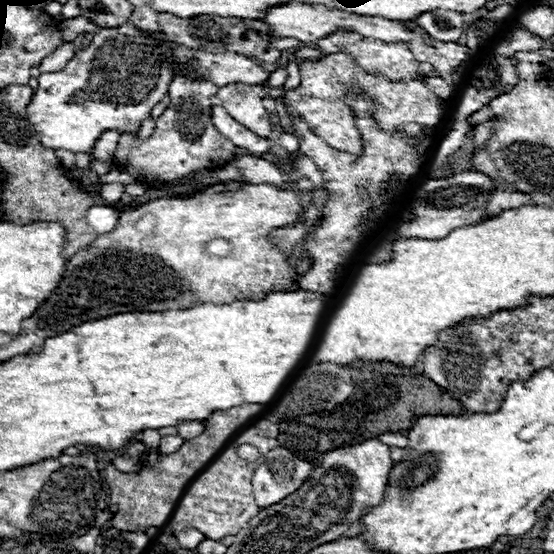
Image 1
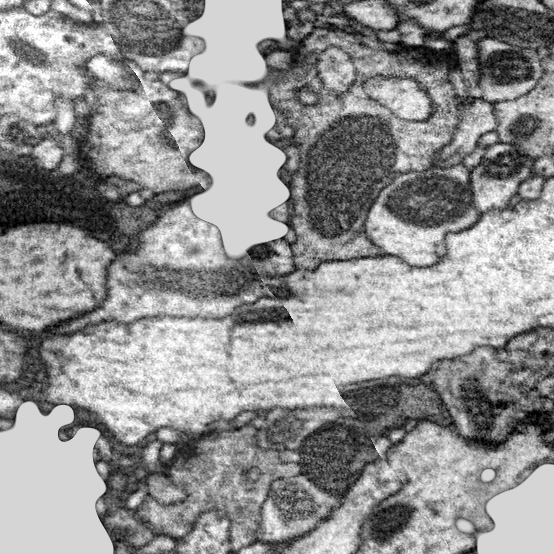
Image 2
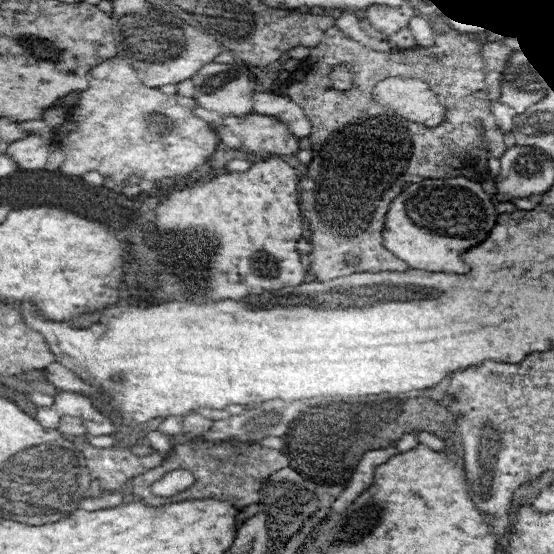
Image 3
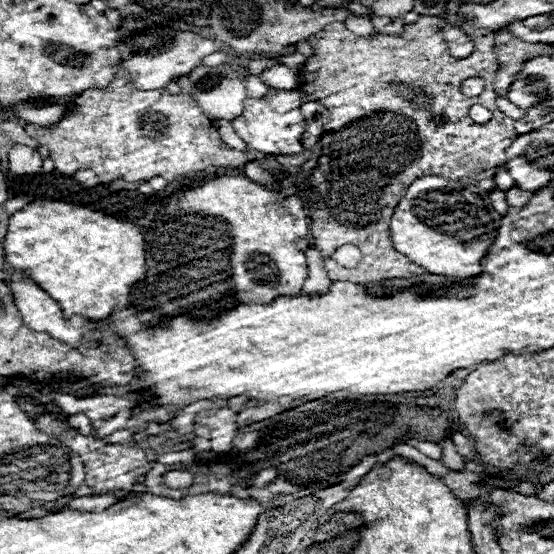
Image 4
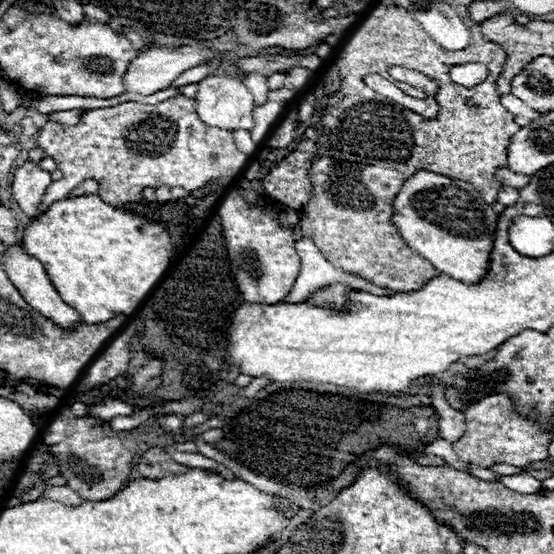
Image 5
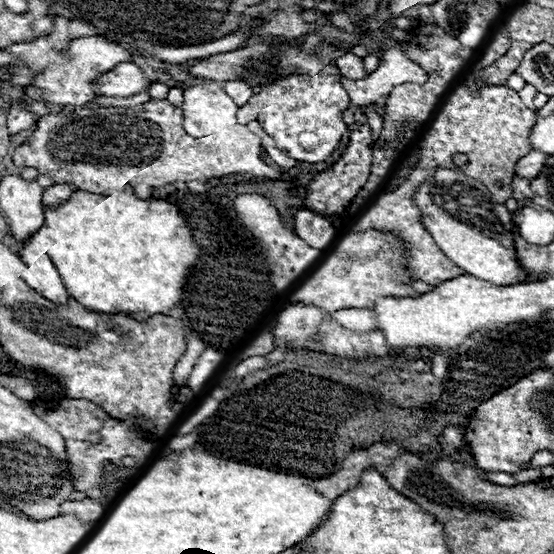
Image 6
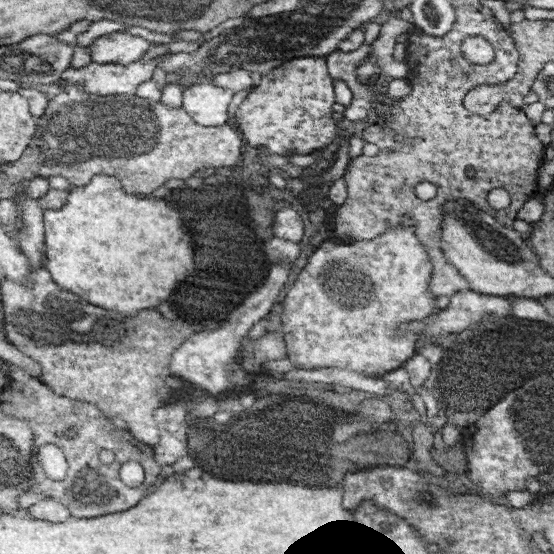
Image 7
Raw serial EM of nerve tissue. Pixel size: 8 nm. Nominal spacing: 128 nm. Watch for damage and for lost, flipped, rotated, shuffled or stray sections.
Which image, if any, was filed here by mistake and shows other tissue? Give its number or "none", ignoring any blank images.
none

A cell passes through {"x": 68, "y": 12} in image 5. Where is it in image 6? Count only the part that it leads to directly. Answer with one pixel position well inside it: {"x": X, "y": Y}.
{"x": 59, "y": 40}

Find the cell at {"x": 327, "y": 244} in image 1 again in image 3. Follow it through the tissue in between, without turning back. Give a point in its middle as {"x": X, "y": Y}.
{"x": 363, "y": 158}

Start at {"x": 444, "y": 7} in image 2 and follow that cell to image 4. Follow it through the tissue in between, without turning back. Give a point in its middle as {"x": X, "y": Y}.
{"x": 516, "y": 4}

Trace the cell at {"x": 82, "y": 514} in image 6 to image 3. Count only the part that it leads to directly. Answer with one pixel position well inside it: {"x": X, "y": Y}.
{"x": 104, "y": 502}

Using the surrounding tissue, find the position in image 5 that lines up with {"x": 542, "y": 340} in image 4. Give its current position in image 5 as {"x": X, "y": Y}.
{"x": 536, "y": 336}

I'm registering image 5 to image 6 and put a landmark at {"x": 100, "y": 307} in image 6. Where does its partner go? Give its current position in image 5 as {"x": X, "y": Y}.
{"x": 92, "y": 313}

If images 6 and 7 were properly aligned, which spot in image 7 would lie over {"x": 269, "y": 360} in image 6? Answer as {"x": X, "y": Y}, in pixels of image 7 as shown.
{"x": 277, "y": 380}

